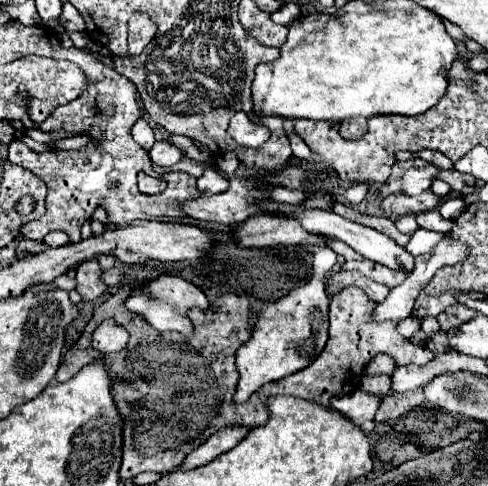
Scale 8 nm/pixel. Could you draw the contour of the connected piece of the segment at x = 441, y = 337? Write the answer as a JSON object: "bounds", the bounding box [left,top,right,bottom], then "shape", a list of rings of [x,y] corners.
{"bounds":[426,332,451,356],"shape":[[[434,332],[431,338],[427,341],[426,347],[435,355],[439,356],[451,350],[446,340],[446,332]]]}

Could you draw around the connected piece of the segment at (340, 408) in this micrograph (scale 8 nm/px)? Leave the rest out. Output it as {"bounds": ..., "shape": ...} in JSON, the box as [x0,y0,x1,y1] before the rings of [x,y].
{"bounds":[330,390,380,426],"shape":[[[356,390],[348,398],[334,398],[332,402],[334,402],[330,404],[332,410],[350,418],[350,422],[354,422],[356,426],[362,426],[364,422],[374,420],[374,414],[380,406],[380,396],[372,396],[362,390]]]}

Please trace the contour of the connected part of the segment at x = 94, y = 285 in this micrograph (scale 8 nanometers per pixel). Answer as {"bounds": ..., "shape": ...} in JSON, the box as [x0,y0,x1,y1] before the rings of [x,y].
{"bounds":[76,260,108,300],"shape":[[[88,260],[88,262],[82,262],[78,268],[76,268],[76,280],[78,280],[78,292],[82,294],[84,300],[94,300],[98,296],[102,296],[108,286],[102,282],[102,270],[98,266],[96,260]]]}

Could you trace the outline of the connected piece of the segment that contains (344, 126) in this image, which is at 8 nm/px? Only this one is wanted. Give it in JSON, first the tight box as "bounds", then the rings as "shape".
{"bounds":[340,118,368,140],"shape":[[[362,118],[344,120],[344,122],[340,124],[340,134],[342,134],[344,138],[348,138],[348,140],[358,140],[358,138],[362,138],[362,136],[366,134],[366,130],[368,130],[368,126],[366,126],[366,120],[362,120]]]}

